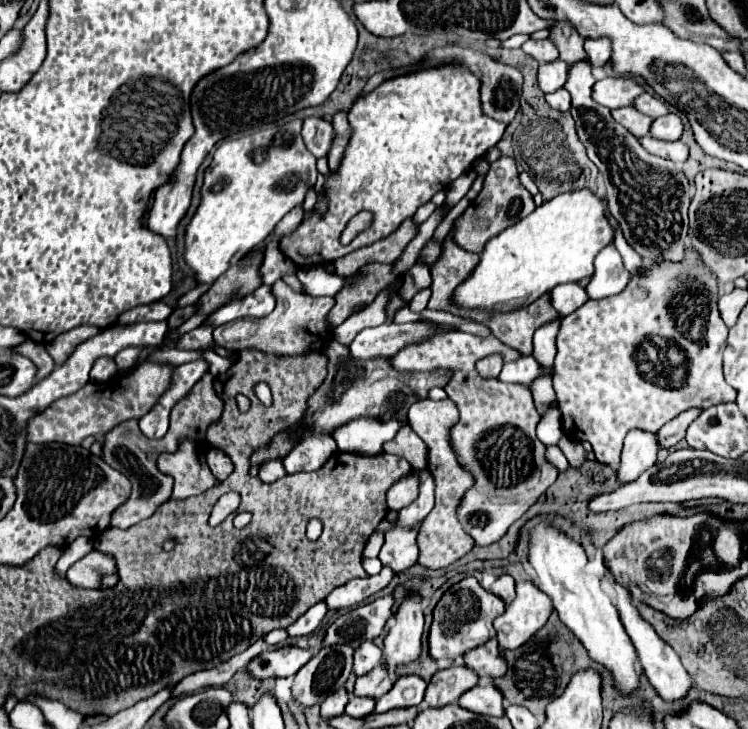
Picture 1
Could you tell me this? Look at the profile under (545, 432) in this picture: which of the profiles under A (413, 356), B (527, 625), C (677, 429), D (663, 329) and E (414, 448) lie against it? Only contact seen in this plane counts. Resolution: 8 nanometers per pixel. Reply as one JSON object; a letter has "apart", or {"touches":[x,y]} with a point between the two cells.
{"A":{"touches":[536,433]},"B":"apart","C":"apart","D":{"touches":[561,417]},"E":"apart"}

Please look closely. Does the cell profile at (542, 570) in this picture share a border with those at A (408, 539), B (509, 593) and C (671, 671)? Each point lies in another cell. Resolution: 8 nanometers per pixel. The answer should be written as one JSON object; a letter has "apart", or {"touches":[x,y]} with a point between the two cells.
{"A":"apart","B":"apart","C":{"touches":[629,638]}}

